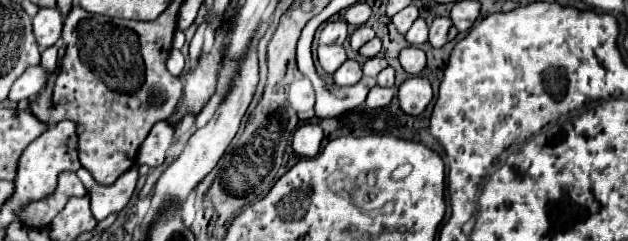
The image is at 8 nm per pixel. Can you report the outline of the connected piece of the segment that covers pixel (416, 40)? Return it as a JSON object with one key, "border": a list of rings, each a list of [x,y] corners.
{"border":[[[417,18],[413,22],[413,26],[409,28],[409,32],[405,34],[405,38],[411,46],[423,46],[427,42],[427,24],[425,24],[425,20]]]}

